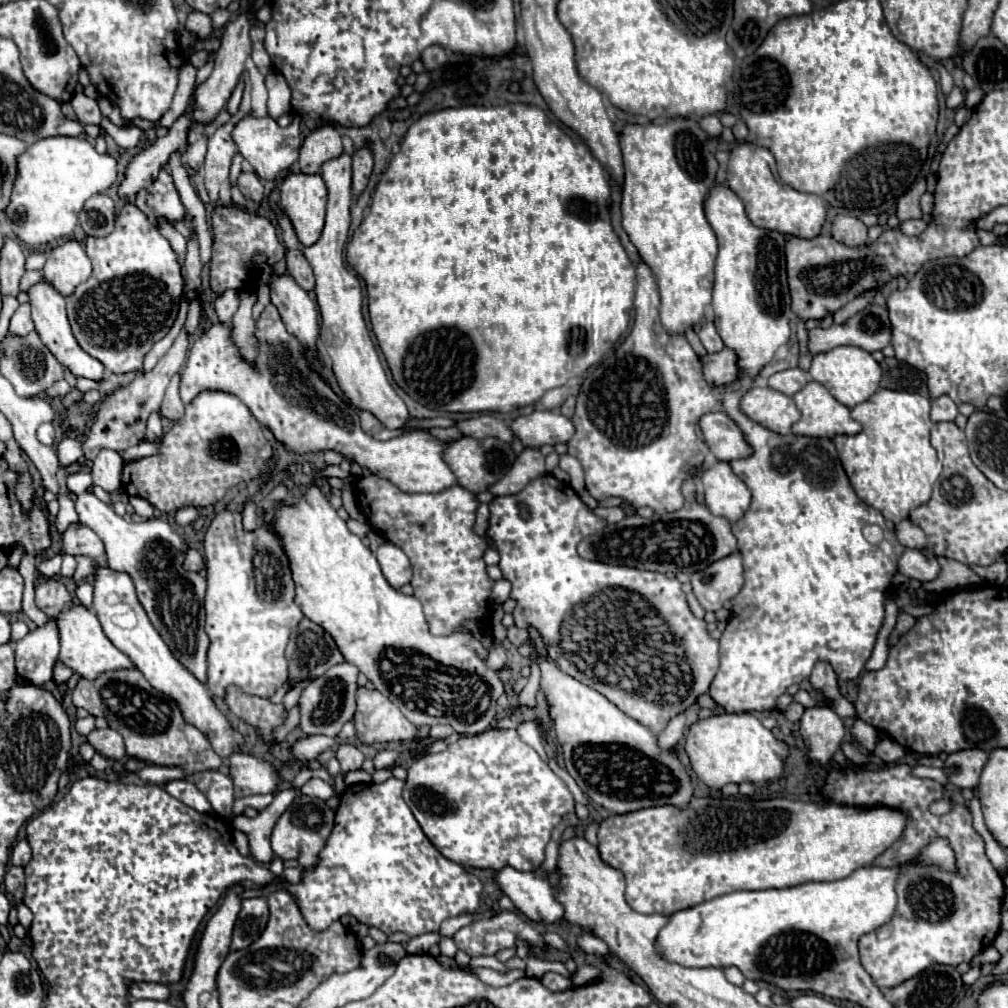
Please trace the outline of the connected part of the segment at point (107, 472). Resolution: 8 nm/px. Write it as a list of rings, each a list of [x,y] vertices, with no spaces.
[[[104,448],[94,464],[92,464],[92,478],[94,478],[94,484],[108,490],[108,492],[114,492],[116,488],[122,486],[120,482],[120,474],[122,474],[122,466],[124,466],[124,460],[122,456],[116,452],[116,450],[108,450]]]

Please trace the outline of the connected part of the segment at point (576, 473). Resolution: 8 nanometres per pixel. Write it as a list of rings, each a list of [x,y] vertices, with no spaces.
[[[564,454],[564,456],[560,456],[560,468],[562,468],[564,472],[568,472],[572,488],[574,488],[578,494],[584,492],[584,470],[582,470],[582,464],[580,464],[574,456]]]

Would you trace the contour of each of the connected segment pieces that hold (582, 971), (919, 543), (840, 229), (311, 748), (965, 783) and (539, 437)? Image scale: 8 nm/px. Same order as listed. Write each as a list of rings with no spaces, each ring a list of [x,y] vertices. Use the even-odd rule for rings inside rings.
[[[580,965],[577,968],[576,974],[572,976],[572,984],[574,986],[583,986],[589,980],[600,977],[600,974],[602,974],[602,972],[594,966]]]
[[[908,518],[898,522],[894,526],[894,532],[896,532],[896,538],[902,546],[906,548],[914,548],[914,550],[922,550],[926,546],[926,536],[922,532],[920,526],[916,526],[914,522],[910,522]]]
[[[836,216],[832,222],[832,238],[846,246],[862,246],[866,242],[868,228],[854,216]]]
[[[304,736],[294,742],[294,746],[290,748],[290,754],[294,760],[310,762],[310,760],[316,760],[328,748],[332,748],[334,744],[336,740],[330,736]]]
[[[980,748],[958,750],[948,754],[944,762],[944,772],[948,780],[958,788],[976,788],[980,772],[988,760],[988,754]]]
[[[534,410],[528,416],[516,418],[510,428],[522,440],[522,444],[530,448],[558,442],[566,444],[576,432],[572,420],[554,410]]]

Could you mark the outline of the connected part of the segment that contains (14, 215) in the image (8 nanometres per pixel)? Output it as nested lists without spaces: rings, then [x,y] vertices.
[[[52,136],[38,140],[18,156],[16,168],[18,172],[4,216],[18,240],[34,248],[72,236],[84,202],[116,182],[116,160],[108,154],[98,154],[86,138]]]

